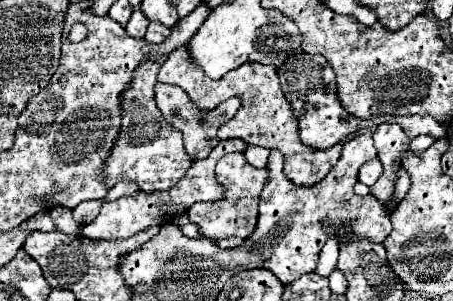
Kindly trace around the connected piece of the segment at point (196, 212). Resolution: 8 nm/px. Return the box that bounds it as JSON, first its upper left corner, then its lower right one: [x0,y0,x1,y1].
[186,153,268,241]

